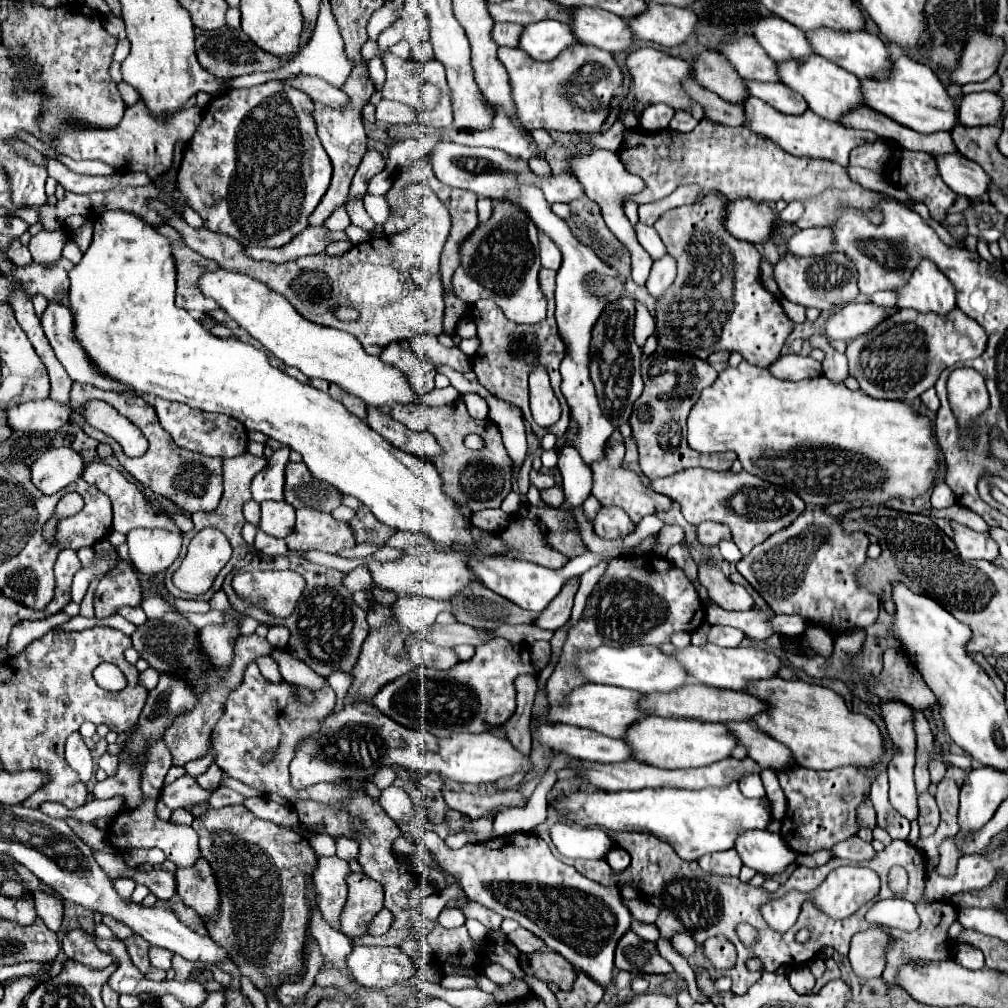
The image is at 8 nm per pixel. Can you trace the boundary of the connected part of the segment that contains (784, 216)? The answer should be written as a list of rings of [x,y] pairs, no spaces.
[[[791,202],[787,208],[779,214],[781,224],[795,224],[803,216],[803,204],[801,202]]]

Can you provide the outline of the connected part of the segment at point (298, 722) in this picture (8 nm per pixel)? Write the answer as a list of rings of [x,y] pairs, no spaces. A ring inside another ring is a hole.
[[[251,662],[245,668],[241,686],[231,692],[225,706],[227,710],[223,712],[221,720],[213,730],[211,748],[217,752],[217,738],[219,738],[219,750],[223,752],[219,752],[217,764],[227,776],[237,778],[251,788],[257,788],[269,800],[279,802],[283,806],[293,806],[293,802],[299,799],[312,799],[329,806],[339,806],[347,798],[349,788],[336,783],[323,782],[300,791],[291,788],[289,784],[289,764],[294,757],[295,748],[301,744],[303,738],[319,730],[321,720],[327,714],[331,714],[335,706],[335,692],[331,686],[315,690],[313,704],[303,704],[297,702],[289,682],[281,684],[267,682],[261,676],[259,666]],[[267,750],[275,750],[275,760],[271,760],[269,764],[259,764],[259,758]]]

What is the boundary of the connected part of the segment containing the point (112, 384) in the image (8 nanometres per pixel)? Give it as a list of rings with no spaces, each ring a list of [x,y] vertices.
[[[49,304],[47,310],[45,310],[45,314],[43,314],[41,324],[43,324],[43,330],[45,330],[47,338],[49,338],[51,348],[55,350],[55,356],[59,358],[59,362],[63,364],[63,368],[67,370],[67,374],[69,374],[75,382],[91,384],[91,386],[97,386],[97,388],[101,388],[101,390],[109,390],[109,392],[121,392],[121,394],[125,394],[125,392],[135,392],[135,390],[131,390],[129,386],[123,386],[121,382],[115,382],[113,378],[109,378],[109,376],[105,376],[105,374],[99,372],[99,368],[91,362],[89,354],[83,350],[81,342],[77,340],[77,336],[75,336],[75,322],[73,322],[73,316],[71,316],[71,312],[69,312],[63,304]]]

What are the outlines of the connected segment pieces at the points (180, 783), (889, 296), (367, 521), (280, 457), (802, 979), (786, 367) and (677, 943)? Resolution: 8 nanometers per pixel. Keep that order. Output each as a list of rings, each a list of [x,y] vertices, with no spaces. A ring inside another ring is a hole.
[[[181,776],[171,784],[165,784],[159,790],[161,800],[165,802],[167,808],[175,810],[175,808],[189,808],[195,804],[201,804],[205,800],[209,800],[213,794],[213,790],[205,790],[201,788],[193,776]]]
[[[875,292],[871,296],[871,302],[879,304],[879,306],[895,306],[897,304],[897,294],[893,294],[893,292]]]
[[[361,506],[357,508],[357,514],[355,518],[349,520],[349,526],[351,530],[355,530],[355,540],[357,544],[361,542],[371,542],[375,546],[385,546],[385,542],[389,540],[389,536],[393,536],[397,530],[385,526],[383,522],[379,522],[371,510],[367,510],[367,506]],[[375,534],[375,536],[373,536]]]
[[[283,446],[271,454],[267,460],[267,466],[253,478],[251,492],[255,502],[265,502],[265,500],[283,500],[283,472],[285,466],[289,464],[289,448]]]
[[[807,964],[793,968],[787,974],[787,978],[789,978],[789,982],[791,982],[791,986],[793,986],[793,990],[797,994],[809,994],[813,990],[813,986],[815,986],[815,978],[813,978],[813,974],[811,974]]]
[[[801,354],[779,356],[771,366],[767,366],[767,370],[771,372],[771,376],[781,378],[781,380],[803,380],[803,378],[823,374],[821,362],[809,356],[801,356]]]
[[[675,934],[673,946],[675,946],[675,950],[679,950],[681,954],[693,954],[693,952],[697,950],[697,944],[693,942],[693,938],[691,938],[689,934]]]

